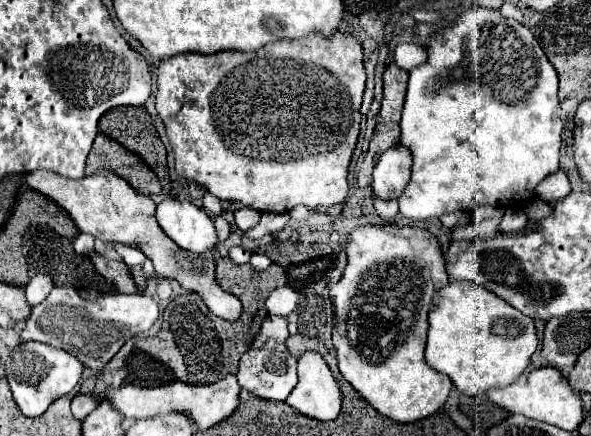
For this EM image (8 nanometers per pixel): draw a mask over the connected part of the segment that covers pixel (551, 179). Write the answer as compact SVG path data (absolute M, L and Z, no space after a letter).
M559 169L559 171L555 171L553 175L545 177L545 179L537 185L535 193L537 193L545 203L555 203L557 199L563 199L565 195L571 193L571 183L569 183L567 173L565 173L563 169Z

